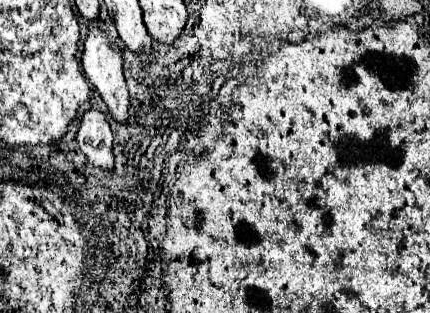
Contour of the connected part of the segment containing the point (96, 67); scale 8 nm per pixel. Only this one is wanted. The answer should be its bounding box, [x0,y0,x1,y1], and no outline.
[81,21,129,121]

